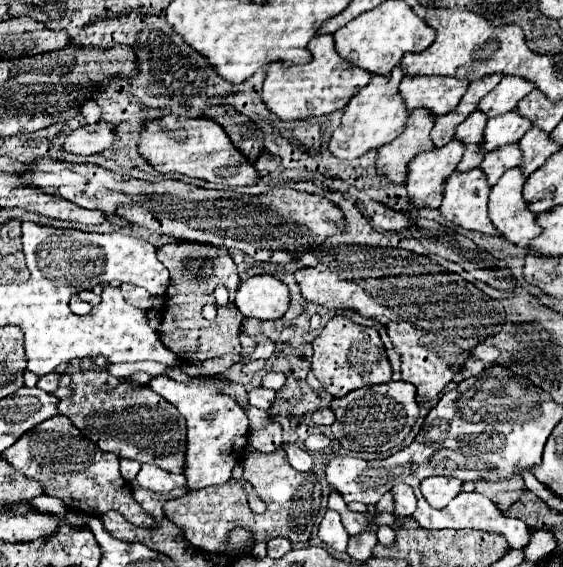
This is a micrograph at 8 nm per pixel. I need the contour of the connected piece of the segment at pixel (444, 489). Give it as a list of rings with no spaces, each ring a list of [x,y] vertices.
[[[444,476],[426,478],[426,480],[422,480],[422,486],[420,486],[422,496],[426,498],[426,502],[432,508],[444,508],[444,506],[448,506],[448,502],[458,496],[460,488],[462,488],[460,480],[456,480],[456,478],[444,478]]]

